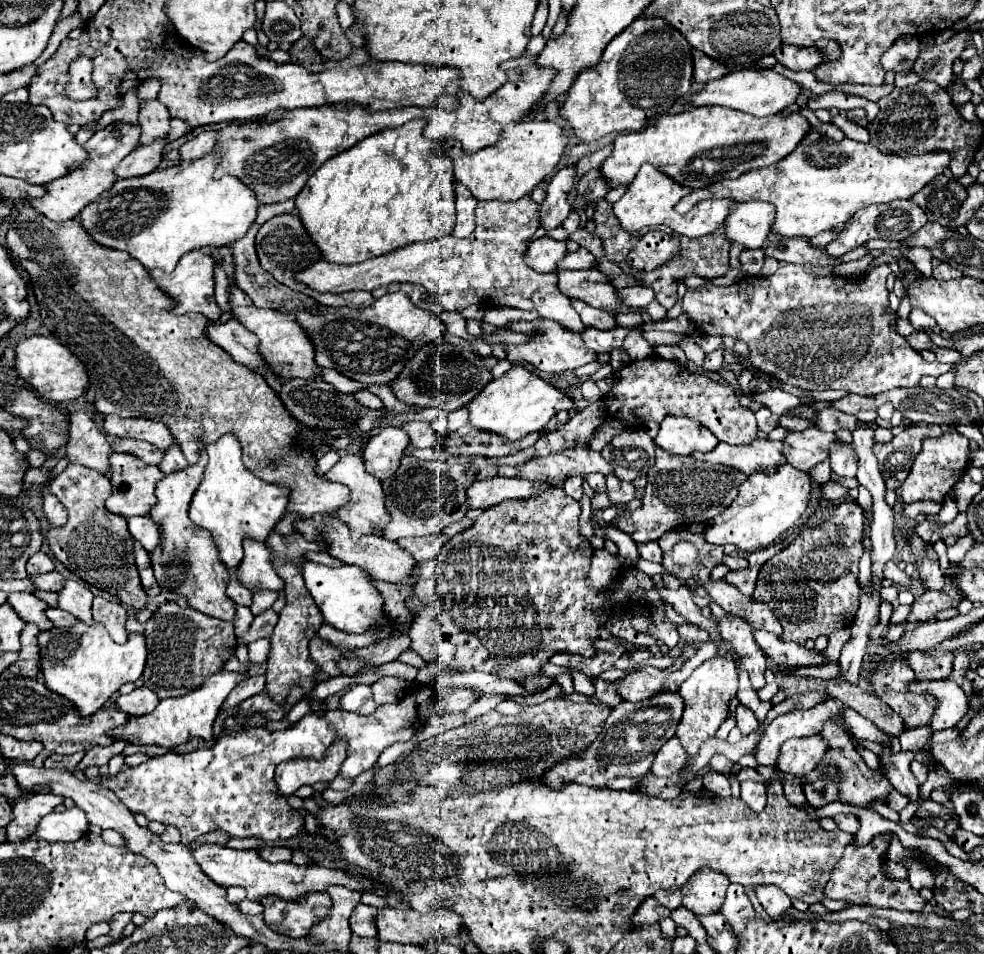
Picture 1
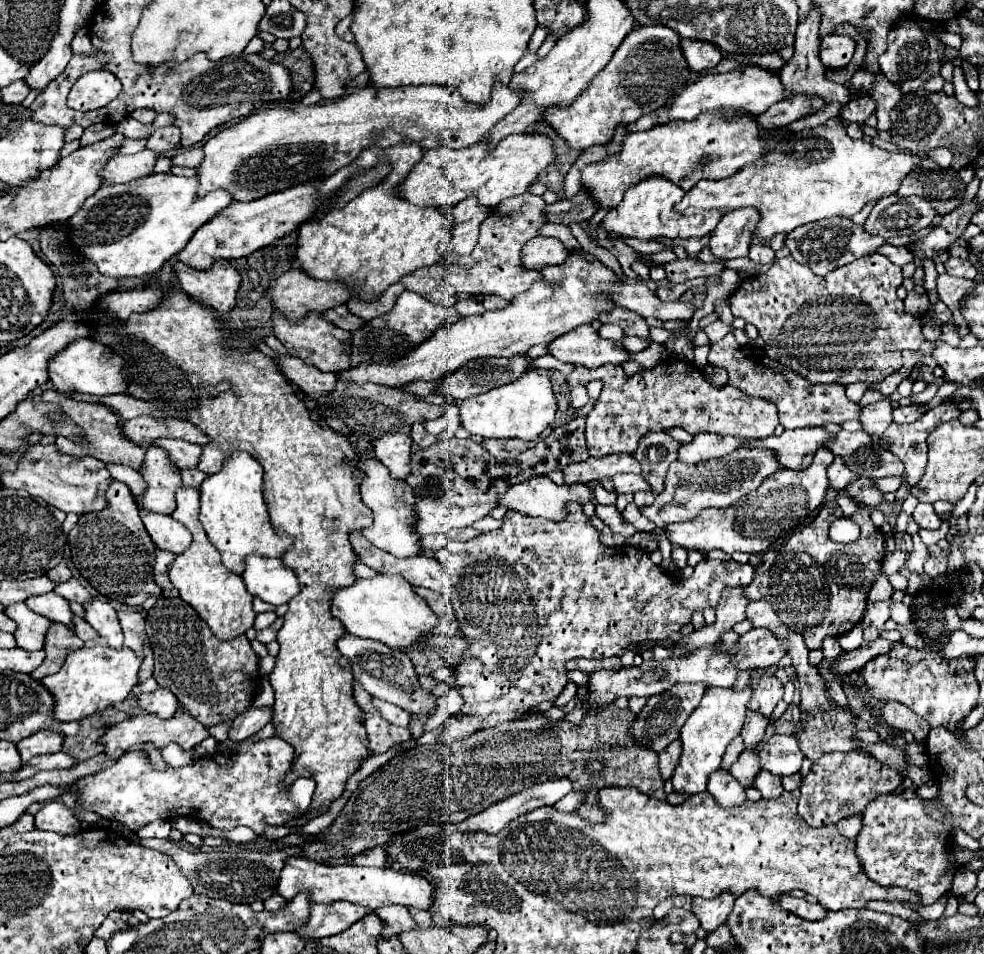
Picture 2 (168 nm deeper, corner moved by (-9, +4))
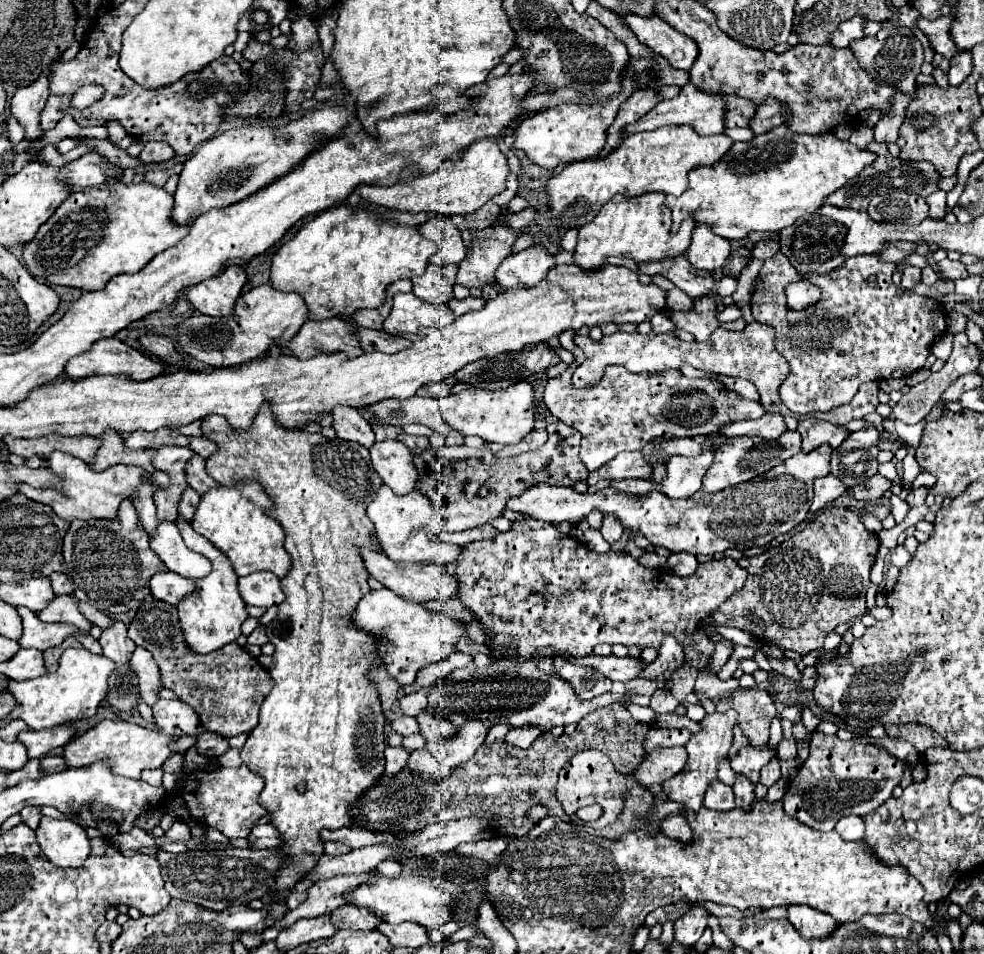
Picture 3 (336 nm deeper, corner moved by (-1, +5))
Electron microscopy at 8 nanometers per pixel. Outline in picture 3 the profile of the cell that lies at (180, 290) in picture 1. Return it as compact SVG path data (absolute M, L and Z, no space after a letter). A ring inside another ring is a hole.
M229 265L215 277L187 287L185 295L193 303L193 307L203 315L223 317L231 313L245 281L245 271L237 265Z

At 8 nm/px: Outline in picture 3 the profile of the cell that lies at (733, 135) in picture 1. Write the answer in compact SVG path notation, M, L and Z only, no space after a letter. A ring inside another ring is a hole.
M691 125L661 127L655 131L643 131L629 135L617 151L605 159L591 159L567 165L561 173L549 179L547 189L551 197L551 209L563 229L581 227L599 213L615 193L637 197L649 191L661 191L665 195L681 195L687 189L687 173L697 165L717 163L733 145L733 139L721 135L699 135Z

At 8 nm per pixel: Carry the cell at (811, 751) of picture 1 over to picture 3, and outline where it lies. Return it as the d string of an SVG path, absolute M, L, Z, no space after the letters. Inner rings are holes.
M769 743L765 745L747 745L739 749L739 753L731 759L731 767L735 773L747 775L753 783L759 781L759 771L767 763L771 763L777 757L777 749Z

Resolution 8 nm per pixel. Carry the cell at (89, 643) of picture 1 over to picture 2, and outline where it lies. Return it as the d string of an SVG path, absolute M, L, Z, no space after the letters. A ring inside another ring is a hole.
M95 638L85 642L81 650L71 650L65 656L61 670L53 676L45 676L41 684L53 694L55 708L53 718L59 722L81 720L105 710L111 704L123 702L133 686L137 684L137 672L141 666L141 658L137 658L131 650L113 650L107 646L105 638Z

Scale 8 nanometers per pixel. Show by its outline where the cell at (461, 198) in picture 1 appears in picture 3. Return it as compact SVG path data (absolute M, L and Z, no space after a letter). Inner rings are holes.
M441 215L425 221L419 225L419 233L423 233L427 239L433 239L439 245L439 251L431 257L433 265L443 263L461 263L465 259L465 245L461 239L459 229L453 225L451 217Z

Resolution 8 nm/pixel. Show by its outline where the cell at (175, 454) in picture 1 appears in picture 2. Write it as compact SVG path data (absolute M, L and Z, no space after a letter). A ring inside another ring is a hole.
M183 470L181 476L183 476L183 484L185 486L193 486L197 490L201 488L201 482L207 478L207 474L201 472L201 470Z

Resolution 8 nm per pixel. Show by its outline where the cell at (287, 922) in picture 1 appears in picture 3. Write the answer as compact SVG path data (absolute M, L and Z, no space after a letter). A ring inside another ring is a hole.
M341 905L331 913L331 923L335 929L375 929L381 923L377 915L369 913L369 909L353 909L353 905Z

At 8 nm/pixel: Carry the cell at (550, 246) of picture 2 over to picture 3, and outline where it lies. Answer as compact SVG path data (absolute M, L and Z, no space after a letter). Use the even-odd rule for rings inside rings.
M533 245L519 253L509 255L497 269L497 283L501 289L511 289L515 285L537 285L549 269L555 265L555 257L541 245Z

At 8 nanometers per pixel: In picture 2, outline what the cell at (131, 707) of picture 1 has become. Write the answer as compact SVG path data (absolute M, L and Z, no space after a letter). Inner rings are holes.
M159 688L151 694L139 694L139 704L145 708L149 714L155 714L159 718L173 718L181 704L177 702L177 696L165 688Z

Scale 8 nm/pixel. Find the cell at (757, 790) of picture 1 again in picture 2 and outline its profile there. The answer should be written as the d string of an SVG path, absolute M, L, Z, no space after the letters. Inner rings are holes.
M761 770L761 772L755 776L755 784L753 784L753 786L763 794L763 798L779 798L781 792L783 792L781 776L769 774L769 772L765 772L765 770Z

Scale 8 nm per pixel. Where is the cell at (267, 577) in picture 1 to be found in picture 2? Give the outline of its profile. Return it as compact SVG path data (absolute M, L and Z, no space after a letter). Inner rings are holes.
M249 556L243 582L251 596L257 596L273 606L287 604L299 594L299 582L293 570L287 570L279 558Z

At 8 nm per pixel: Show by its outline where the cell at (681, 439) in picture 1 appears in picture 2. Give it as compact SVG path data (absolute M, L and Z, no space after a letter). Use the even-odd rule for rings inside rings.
M697 434L691 444L685 444L679 448L679 462L685 464L697 464L707 462L713 458L721 458L733 450L739 450L741 446L755 442L753 438L729 438L721 434Z

